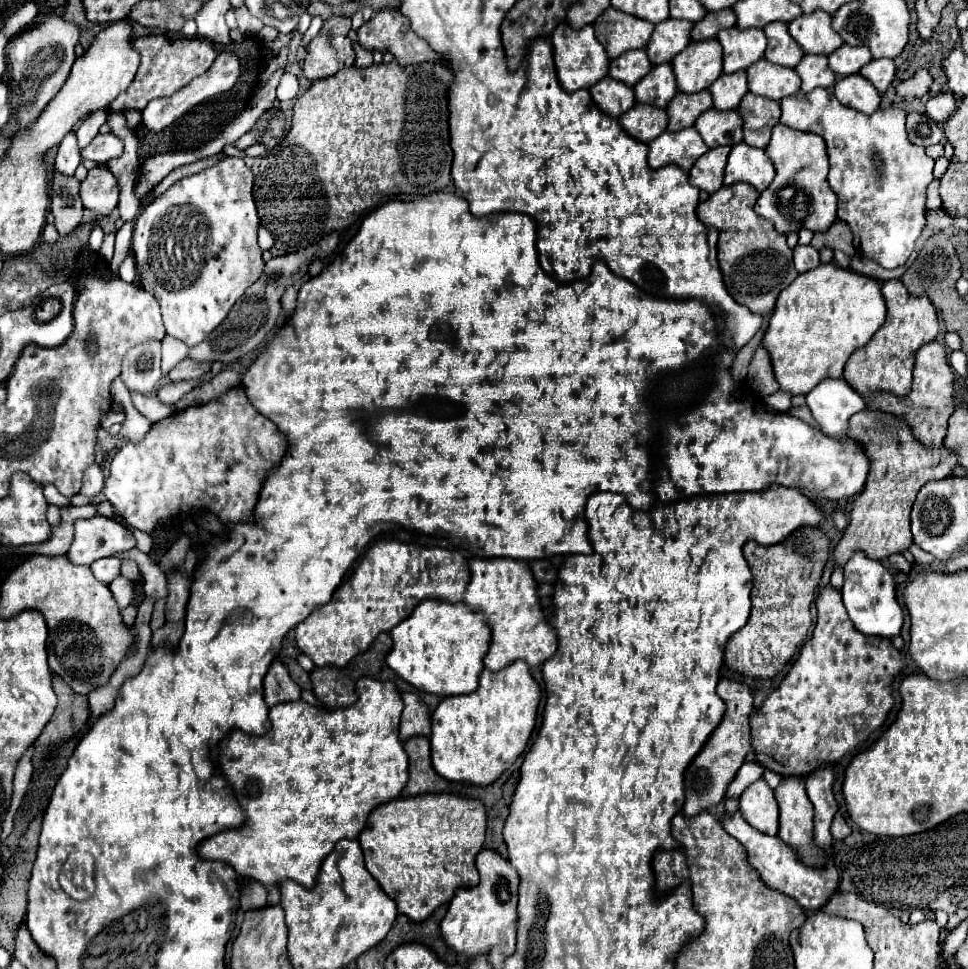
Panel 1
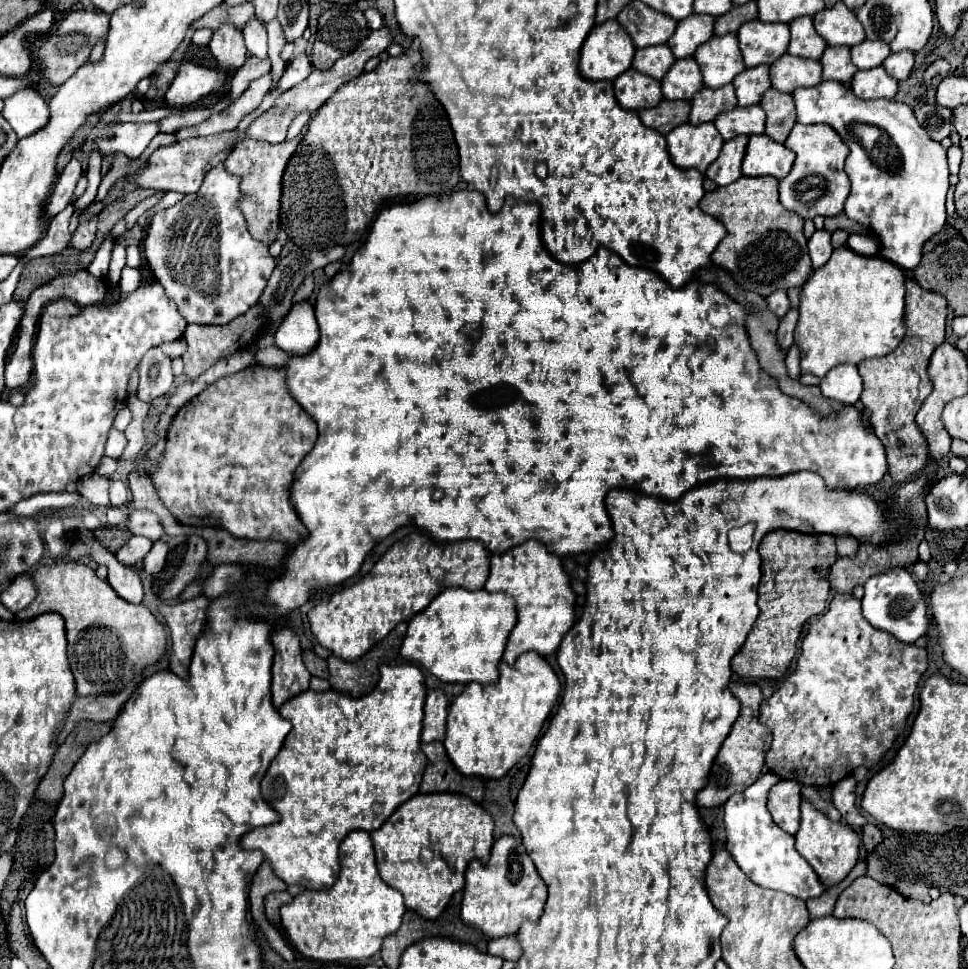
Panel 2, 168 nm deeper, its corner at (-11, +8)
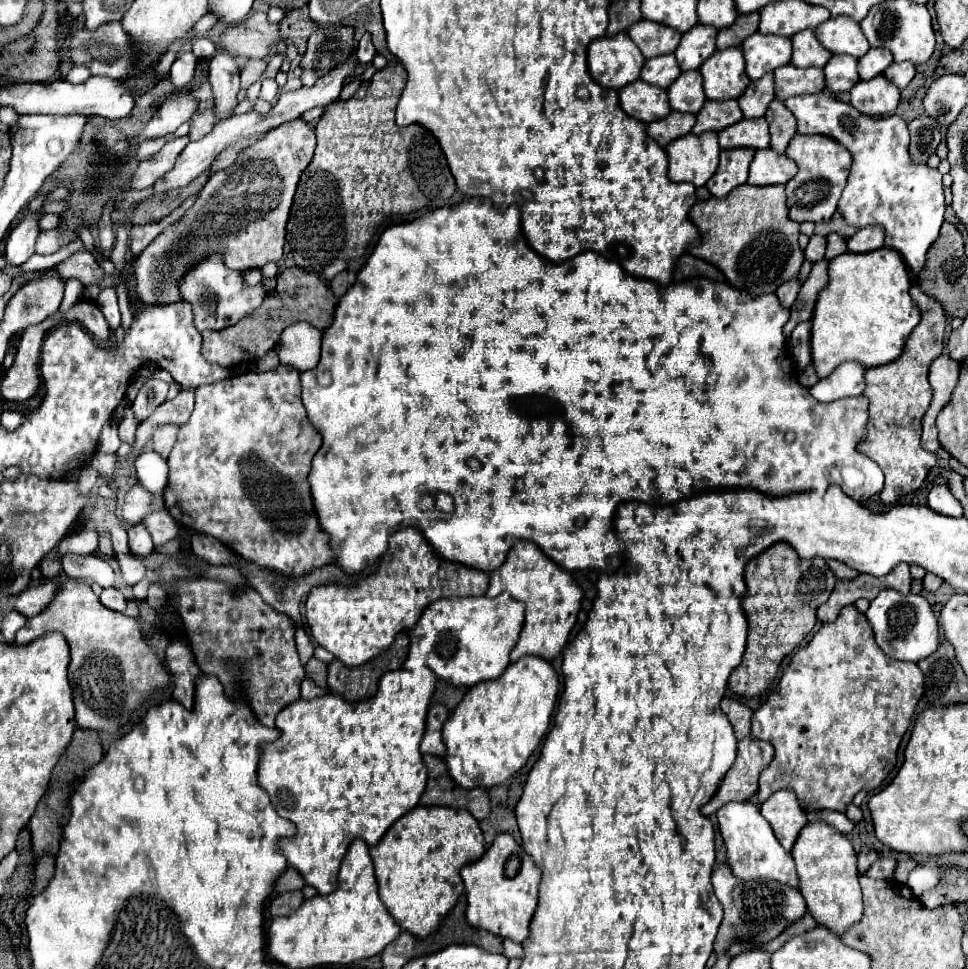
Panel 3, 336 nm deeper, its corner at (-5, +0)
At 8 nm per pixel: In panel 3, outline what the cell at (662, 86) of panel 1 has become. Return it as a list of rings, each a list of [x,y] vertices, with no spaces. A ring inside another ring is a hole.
[[[684,71],[680,79],[668,87],[668,97],[672,109],[696,115],[696,111],[700,111],[706,101],[700,71]]]

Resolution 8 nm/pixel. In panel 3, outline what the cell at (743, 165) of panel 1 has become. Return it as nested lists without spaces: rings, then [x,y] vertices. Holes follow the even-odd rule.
[[[772,149],[756,151],[750,165],[750,185],[784,185],[798,173],[798,165],[786,155],[778,155]]]

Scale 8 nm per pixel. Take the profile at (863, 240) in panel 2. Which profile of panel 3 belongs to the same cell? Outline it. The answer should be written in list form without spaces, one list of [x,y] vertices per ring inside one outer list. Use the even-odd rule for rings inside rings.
[[[860,227],[858,233],[848,239],[848,249],[852,253],[868,253],[880,247],[884,247],[884,227]]]

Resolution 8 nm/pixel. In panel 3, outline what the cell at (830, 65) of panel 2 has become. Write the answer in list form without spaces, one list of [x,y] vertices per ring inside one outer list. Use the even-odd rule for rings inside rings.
[[[832,55],[832,59],[824,67],[826,89],[830,93],[850,91],[860,81],[856,65],[858,65],[856,57],[850,57],[850,55]]]

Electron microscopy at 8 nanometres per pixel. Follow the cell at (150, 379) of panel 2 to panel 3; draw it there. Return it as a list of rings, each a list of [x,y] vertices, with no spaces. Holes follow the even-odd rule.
[[[160,379],[146,381],[142,385],[142,389],[138,391],[134,403],[132,403],[134,419],[138,423],[142,423],[144,419],[148,419],[154,413],[154,409],[166,401],[166,395],[168,395],[168,383],[164,383]]]

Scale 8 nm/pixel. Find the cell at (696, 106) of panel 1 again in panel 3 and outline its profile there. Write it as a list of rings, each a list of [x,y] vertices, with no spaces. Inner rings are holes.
[[[730,99],[728,103],[716,103],[716,101],[706,101],[702,111],[696,115],[696,125],[692,129],[694,135],[702,135],[706,131],[722,131],[738,121],[742,121],[744,115],[738,107],[738,101]]]

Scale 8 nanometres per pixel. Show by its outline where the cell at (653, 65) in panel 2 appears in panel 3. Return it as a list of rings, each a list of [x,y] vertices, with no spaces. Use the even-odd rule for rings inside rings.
[[[670,53],[670,55],[660,55],[660,57],[648,59],[640,77],[642,77],[642,81],[668,89],[678,79],[680,73],[682,73],[682,69],[678,67],[676,57]]]

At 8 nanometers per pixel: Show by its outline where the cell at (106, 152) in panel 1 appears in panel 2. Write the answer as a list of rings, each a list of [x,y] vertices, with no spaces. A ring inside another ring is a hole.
[[[116,123],[112,127],[112,137],[102,137],[96,141],[96,147],[102,155],[108,153],[124,153],[128,157],[140,157],[148,147],[152,137],[158,133],[156,123]]]

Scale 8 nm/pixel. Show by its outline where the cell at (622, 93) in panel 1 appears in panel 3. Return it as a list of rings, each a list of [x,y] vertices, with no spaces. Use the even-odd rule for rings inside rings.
[[[634,81],[620,93],[620,107],[634,119],[642,123],[652,123],[664,119],[672,109],[668,103],[668,93],[644,81]]]

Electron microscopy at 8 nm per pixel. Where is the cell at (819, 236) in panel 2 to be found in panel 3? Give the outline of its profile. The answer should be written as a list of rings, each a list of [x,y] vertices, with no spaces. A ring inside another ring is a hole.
[[[812,235],[804,253],[806,253],[806,259],[810,259],[812,263],[816,263],[816,261],[824,259],[824,251],[826,251],[826,237]]]

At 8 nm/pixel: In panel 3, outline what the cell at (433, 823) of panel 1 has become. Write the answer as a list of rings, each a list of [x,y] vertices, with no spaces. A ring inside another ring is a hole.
[[[420,805],[398,819],[380,843],[370,847],[370,855],[374,859],[380,899],[400,929],[420,939],[436,931],[464,893],[460,869],[470,861],[478,861],[484,851],[480,825],[466,809]]]

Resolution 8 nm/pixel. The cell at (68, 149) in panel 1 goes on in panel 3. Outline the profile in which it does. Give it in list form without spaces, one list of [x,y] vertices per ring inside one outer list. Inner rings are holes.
[[[40,213],[26,215],[24,221],[10,233],[8,243],[6,243],[6,253],[4,253],[6,261],[10,265],[20,267],[34,255],[34,243],[40,233],[38,223],[36,223],[38,217],[40,217]]]

